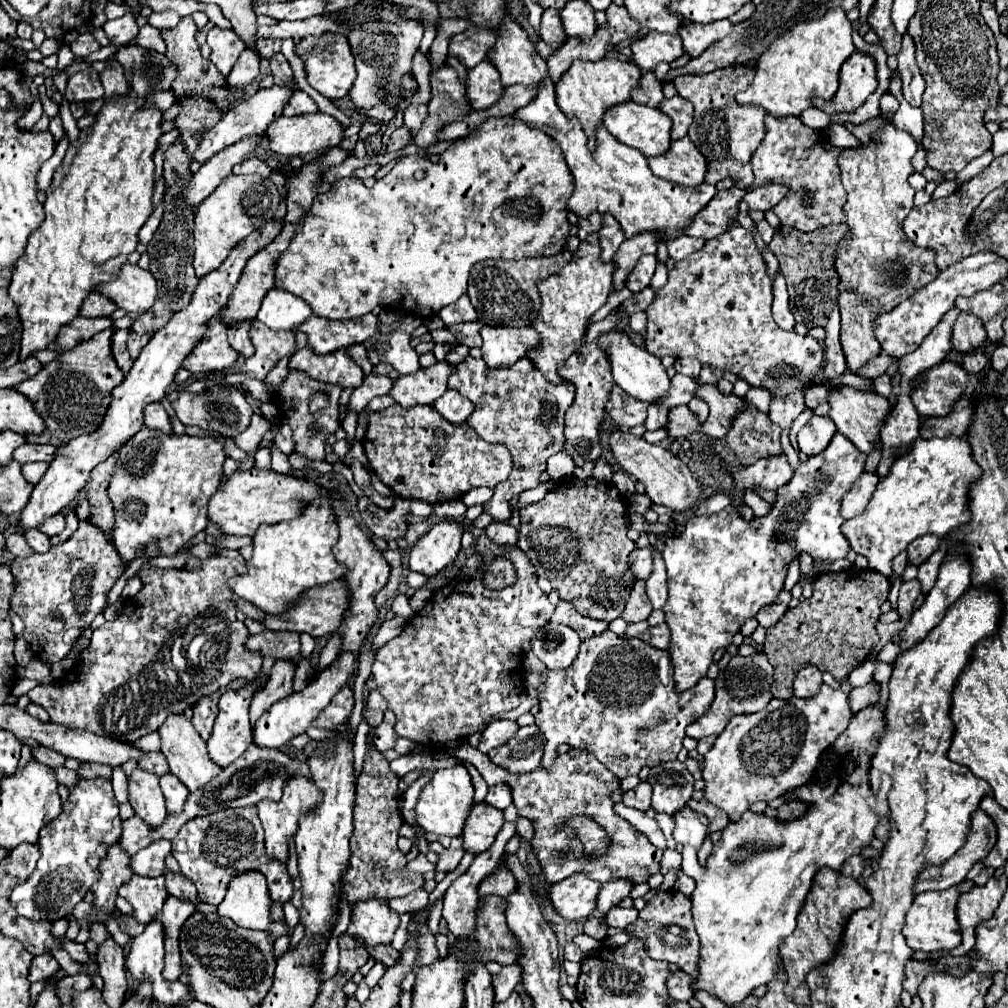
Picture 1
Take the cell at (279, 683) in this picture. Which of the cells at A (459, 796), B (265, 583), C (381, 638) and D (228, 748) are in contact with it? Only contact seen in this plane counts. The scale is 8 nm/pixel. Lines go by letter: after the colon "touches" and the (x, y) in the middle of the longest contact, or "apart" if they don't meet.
A: apart
B: apart
C: apart
D: touches (248, 708)

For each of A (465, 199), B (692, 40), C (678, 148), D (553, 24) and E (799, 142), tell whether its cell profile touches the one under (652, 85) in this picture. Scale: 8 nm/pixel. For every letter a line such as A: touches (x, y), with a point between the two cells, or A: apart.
A: apart
B: apart
C: apart
D: apart
E: apart

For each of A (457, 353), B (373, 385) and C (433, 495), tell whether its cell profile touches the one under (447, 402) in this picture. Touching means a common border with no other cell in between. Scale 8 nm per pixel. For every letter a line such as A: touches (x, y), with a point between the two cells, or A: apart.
A: apart
B: apart
C: touches (445, 417)

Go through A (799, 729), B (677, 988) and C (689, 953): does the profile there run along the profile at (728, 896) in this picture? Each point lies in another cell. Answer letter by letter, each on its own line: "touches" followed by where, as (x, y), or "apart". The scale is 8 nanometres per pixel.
A: touches (843, 730)
B: touches (693, 984)
C: touches (697, 935)

